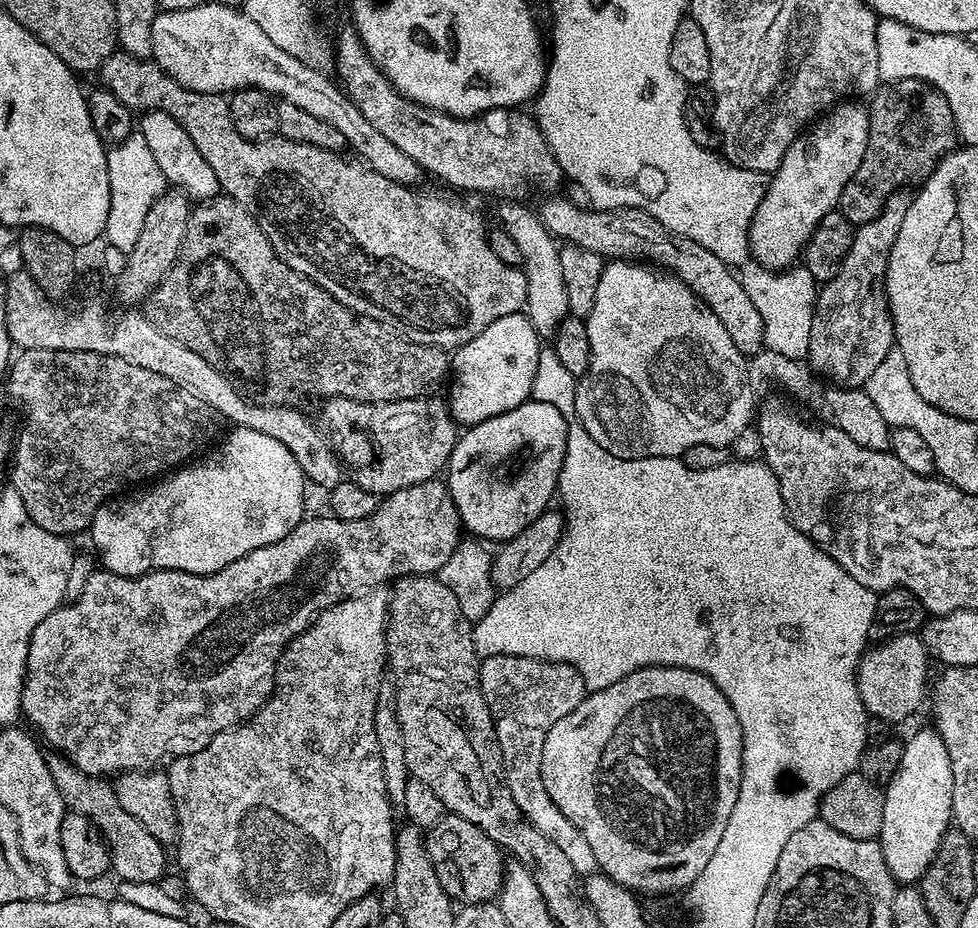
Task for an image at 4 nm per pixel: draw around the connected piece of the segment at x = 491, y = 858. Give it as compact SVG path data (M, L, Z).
M445 814L434 827L427 829L424 845L430 854L430 862L434 862L442 890L446 890L453 901L461 905L487 904L499 897L506 860L500 845L478 830L474 822L466 822L466 818L461 816Z

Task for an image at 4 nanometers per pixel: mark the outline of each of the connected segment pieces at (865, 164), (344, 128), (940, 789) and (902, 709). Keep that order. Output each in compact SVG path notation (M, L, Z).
M906 78L881 83L871 100L866 154L862 158L862 166L854 170L854 178L846 182L838 205L838 211L853 226L878 218L882 206L886 206L896 192L907 189L907 184L923 185L924 179L958 144L950 102L946 102L943 94L925 80Z
M201 2L198 6L186 10L157 11L152 22L151 59L162 71L170 74L170 78L174 78L190 90L231 94L241 88L257 88L273 98L285 100L294 106L302 106L306 114L314 114L314 118L322 118L322 122L330 122L330 126L334 126L334 130L339 130L342 134L345 145L349 149L352 147L351 151L359 159L378 174L382 174L384 178L409 186L419 185L420 179L425 179L426 173L418 166L418 162L402 154L402 150L398 150L394 142L388 141L379 130L374 130L374 126L370 126L370 122L362 118L362 112L354 106L352 100L331 75L323 76L325 73L321 69L312 68L306 62L298 62L298 58L294 58L292 54L286 54L286 50L274 46L269 36L240 8L227 8L223 2L216 2L216 4Z
M928 726L921 732L913 734L909 740L903 741L904 753L902 754L902 762L898 766L898 770L894 774L894 778L888 781L884 788L884 809L882 810L882 830L879 834L880 849L886 858L886 866L890 870L892 879L900 886L912 886L921 880L926 874L926 870L930 866L930 862L934 858L934 854L938 850L938 846L944 840L944 835L950 830L950 825L953 823L952 819L952 791L954 790L954 774L950 770L950 754L946 750L946 742L940 737L940 733L936 731L935 727Z
M904 632L900 636L890 636L873 643L860 657L856 671L860 697L869 716L897 722L896 720L914 715L919 710L920 703L926 700L926 689L929 687L928 664L930 665L930 657L919 635Z

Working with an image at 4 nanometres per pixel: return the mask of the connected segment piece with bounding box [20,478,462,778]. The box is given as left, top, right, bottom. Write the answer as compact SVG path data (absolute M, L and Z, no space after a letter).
M440 478L391 492L377 503L374 514L366 518L339 520L331 514L323 515L316 516L313 520L311 518L301 520L298 526L294 526L294 530L290 530L290 534L286 534L286 538L270 546L262 546L238 558L238 562L230 562L230 566L222 566L222 570L205 576L165 568L148 572L144 576L119 576L107 570L90 573L85 578L76 601L73 604L65 602L46 618L42 618L42 622L38 622L30 638L28 670L24 674L24 689L20 699L23 719L25 721L28 719L36 727L35 735L45 745L48 743L50 747L57 748L76 767L73 769L85 776L112 778L121 772L152 770L157 767L156 760L162 759L163 756L175 758L194 754L226 729L252 719L260 711L260 707L268 701L273 688L276 687L276 667L284 653L276 650L278 644L287 647L288 643L300 635L325 608L347 600L349 596L375 589L372 588L375 584L387 585L401 576L431 576L439 573L440 568L446 566L446 562L450 562L462 540L460 515L450 498L447 483Z

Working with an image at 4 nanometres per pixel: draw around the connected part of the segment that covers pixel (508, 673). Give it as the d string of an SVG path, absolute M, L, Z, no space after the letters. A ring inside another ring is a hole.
M498 654L481 659L480 689L494 722L500 756L504 760L504 778L518 810L570 858L570 866L574 866L577 874L584 878L593 875L597 866L590 842L586 842L582 830L554 806L542 782L542 746L546 734L550 734L550 726L554 726L558 718L566 718L570 710L583 702L586 689L582 674L578 674L574 666L562 662Z

